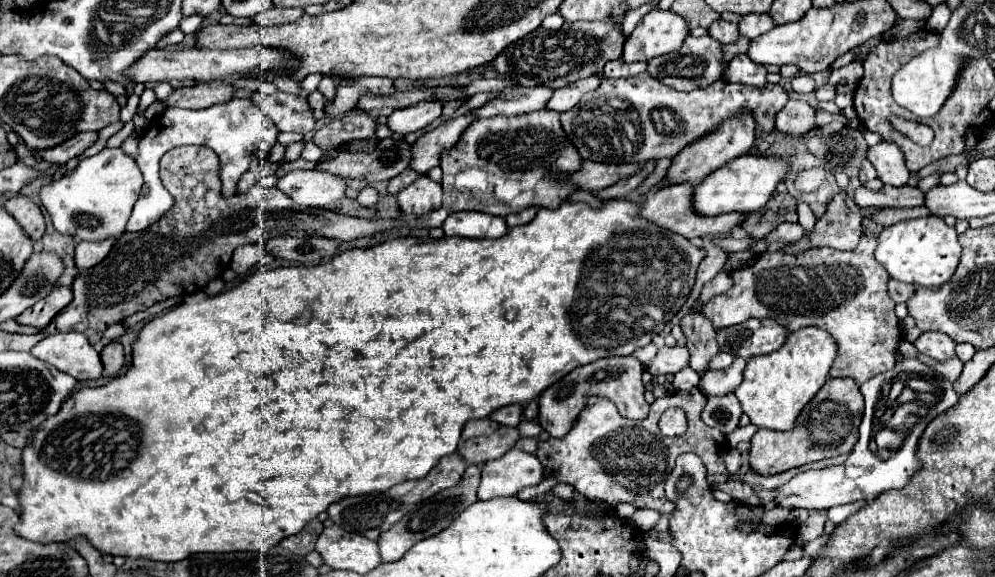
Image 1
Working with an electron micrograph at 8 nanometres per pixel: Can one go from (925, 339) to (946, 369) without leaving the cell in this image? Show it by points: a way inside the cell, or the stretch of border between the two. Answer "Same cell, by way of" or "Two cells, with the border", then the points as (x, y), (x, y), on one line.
Two cells, with the border (919, 354), (931, 357), (931, 360), (936, 360), (939, 362), (947, 361), (957, 356)

